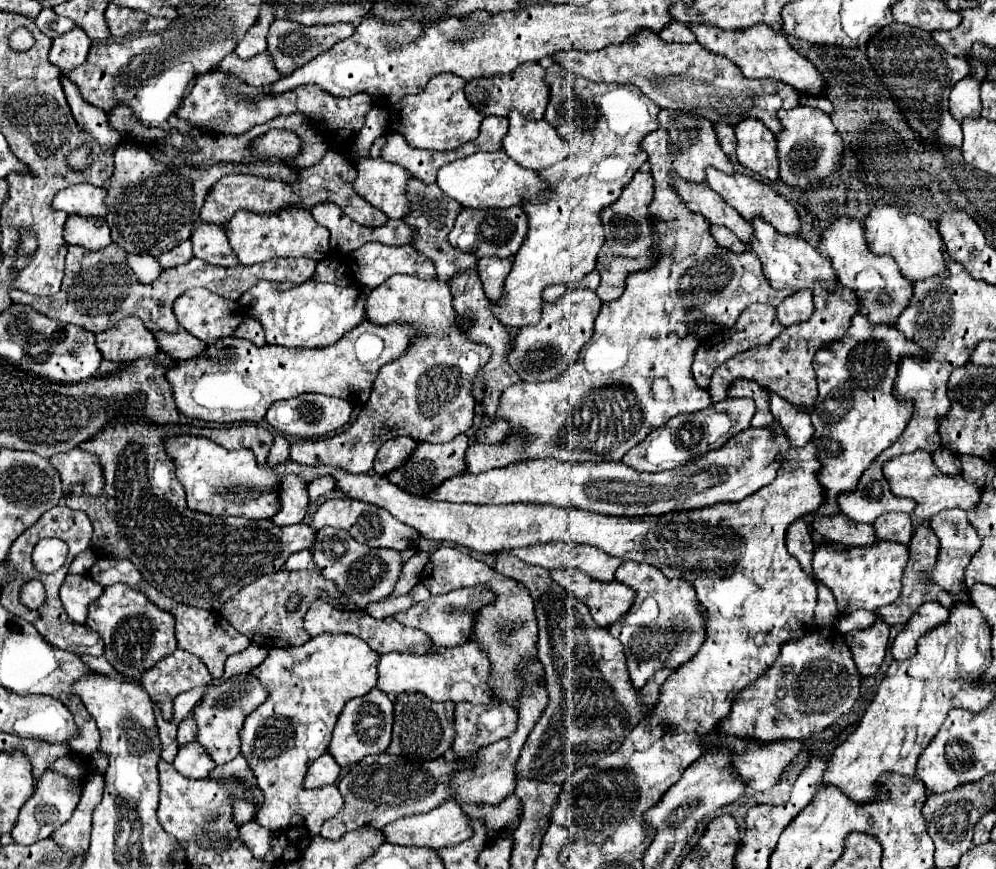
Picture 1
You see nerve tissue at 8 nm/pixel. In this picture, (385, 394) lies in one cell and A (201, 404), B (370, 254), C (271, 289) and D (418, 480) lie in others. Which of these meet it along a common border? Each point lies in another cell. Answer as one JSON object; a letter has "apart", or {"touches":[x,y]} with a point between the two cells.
{"A":{"touches":[393,359]},"B":{"touches":[407,274]},"C":{"touches":[365,303]},"D":{"touches":[442,442]}}

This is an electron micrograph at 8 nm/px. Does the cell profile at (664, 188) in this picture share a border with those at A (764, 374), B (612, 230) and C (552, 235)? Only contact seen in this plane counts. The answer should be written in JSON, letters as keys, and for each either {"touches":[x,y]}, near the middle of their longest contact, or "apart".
{"A":{"touches":[710,395]},"B":{"touches":[651,241]},"C":{"touches":[647,135]}}

